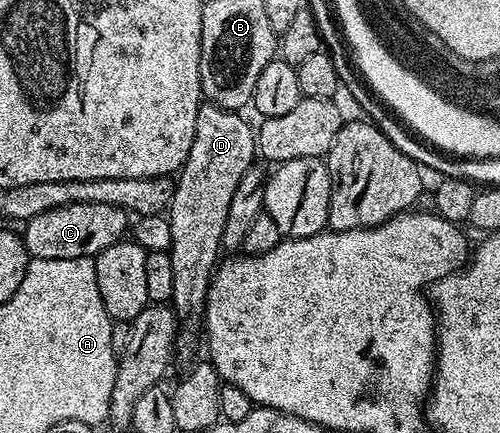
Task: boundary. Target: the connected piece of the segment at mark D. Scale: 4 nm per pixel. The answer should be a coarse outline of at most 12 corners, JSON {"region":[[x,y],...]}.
{"region":[[201,103],[166,209],[175,359],[191,365],[256,132]]}

